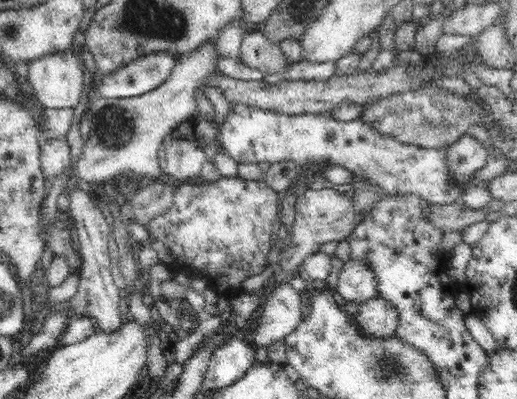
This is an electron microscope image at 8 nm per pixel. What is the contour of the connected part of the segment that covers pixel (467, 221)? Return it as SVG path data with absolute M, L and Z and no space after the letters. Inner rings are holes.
M458 200L445 205L431 205L428 217L436 227L445 233L455 230L462 231L475 222L483 221L489 213L487 205L474 210Z

